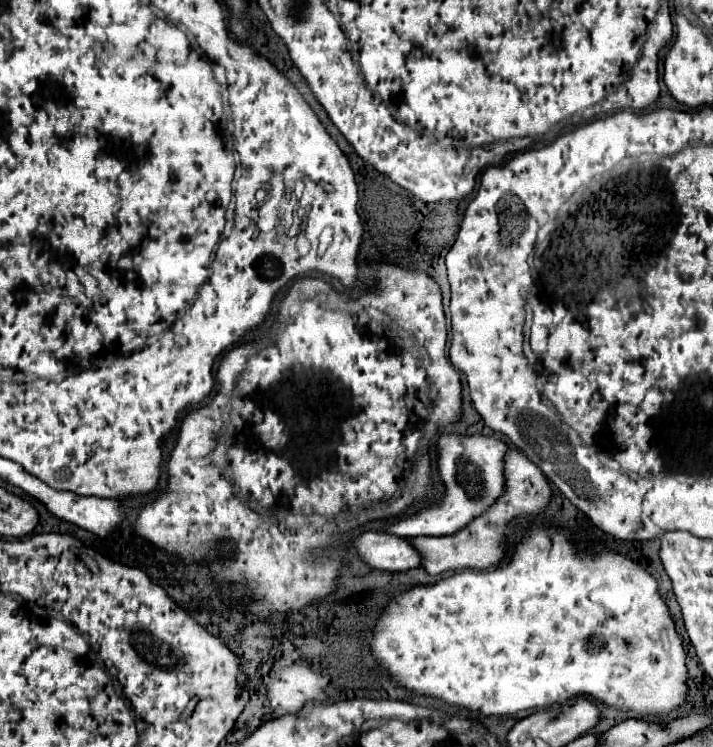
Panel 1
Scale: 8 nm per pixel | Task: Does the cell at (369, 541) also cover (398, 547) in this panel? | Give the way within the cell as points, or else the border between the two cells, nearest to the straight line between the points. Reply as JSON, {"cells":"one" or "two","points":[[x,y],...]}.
{"cells":"one","points":[[381,551]]}

